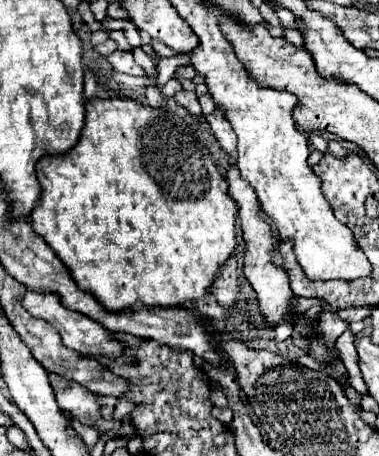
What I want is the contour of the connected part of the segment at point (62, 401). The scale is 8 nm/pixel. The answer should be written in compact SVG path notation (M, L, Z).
M50 373L50 383L52 383L52 389L56 391L60 409L78 417L80 423L92 427L92 423L102 417L100 407L96 403L96 395L84 389L82 385L68 381L60 375L52 375L52 373Z

